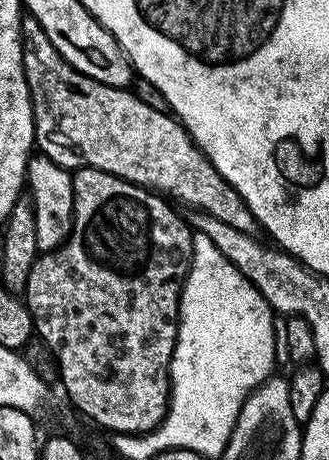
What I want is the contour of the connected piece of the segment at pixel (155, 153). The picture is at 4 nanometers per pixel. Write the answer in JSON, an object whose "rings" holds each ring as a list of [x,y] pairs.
{"rings":[[[29,16],[22,20],[22,67],[34,109],[34,141],[48,160],[71,172],[84,166],[100,168],[175,203],[183,202],[191,206],[191,211],[216,216],[216,220],[240,228],[240,232],[255,233],[256,223],[248,204],[216,172],[177,118],[150,108],[129,89],[100,84],[76,72],[52,48],[44,28]]]}

